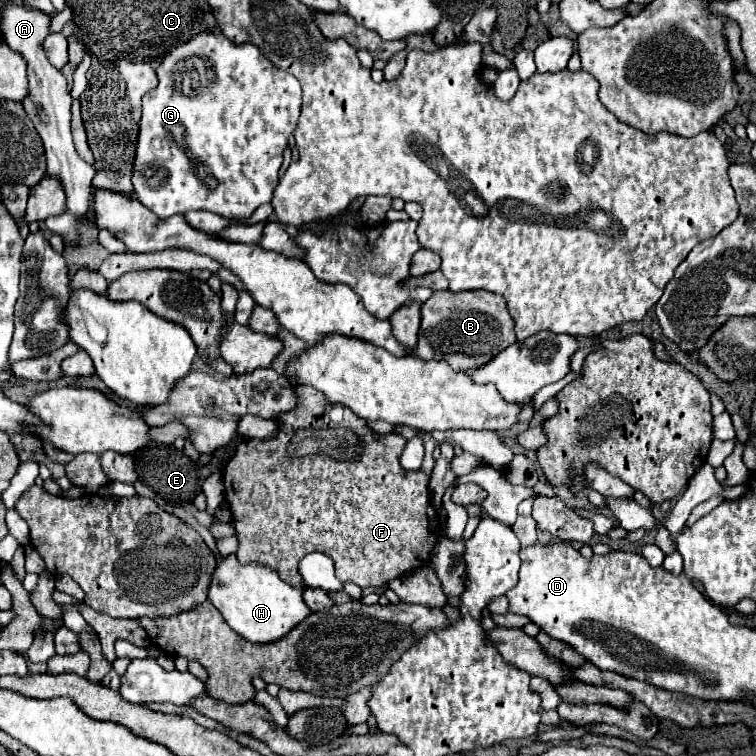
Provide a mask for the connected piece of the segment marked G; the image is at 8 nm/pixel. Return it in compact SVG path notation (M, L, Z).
M219 31L195 33L189 41L171 49L157 65L157 77L159 85L143 97L133 175L137 199L159 219L203 209L231 221L247 221L259 205L271 203L283 151L299 119L299 81L275 67L253 43L235 45Z

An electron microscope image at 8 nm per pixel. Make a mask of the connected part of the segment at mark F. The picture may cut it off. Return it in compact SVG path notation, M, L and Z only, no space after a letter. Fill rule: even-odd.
M295 385L295 393L297 393L297 405L295 405L295 409L285 411L277 417L277 425L279 425L277 433L271 439L245 439L245 441L241 441L239 447L235 449L233 457L229 459L227 467L225 467L225 475L223 475L225 499L231 507L233 525L235 525L235 531L239 535L239 551L237 551L239 561L243 561L243 563L259 561L263 565L271 565L271 567L279 569L279 575L289 585L295 585L295 587L303 583L301 575L297 573L297 565L307 553L313 553L313 551L325 553L333 559L335 573L337 573L337 579L341 583L353 581L359 587L381 587L383 583L387 583L395 577L401 577L403 573L411 573L419 567L425 567L429 557L431 557L431 549L435 547L437 537L439 537L439 531L437 531L439 519L437 519L437 511L433 509L431 499L429 499L429 475L423 473L421 469L419 471L405 471L399 463L399 457L407 445L407 439L397 435L397 433L393 433L393 435L389 433L385 437L375 437L373 429L367 427L367 421L363 421L361 417L355 417L355 413L351 413L351 409L327 401L327 397L323 393L319 393L317 389L311 389L307 385ZM323 429L351 429L351 433L359 433L359 449L363 449L363 453L359 455L359 461L335 461L335 457L331 459L327 449L323 449L323 445L319 445L319 437L323 437Z

